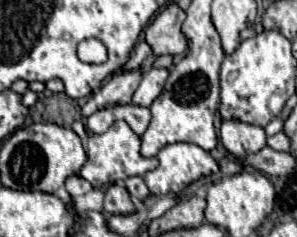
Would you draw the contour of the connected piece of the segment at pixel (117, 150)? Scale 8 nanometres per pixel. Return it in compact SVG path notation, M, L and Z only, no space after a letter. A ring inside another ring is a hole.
M117 120L107 132L89 136L89 140L87 140L87 162L80 169L78 175L95 188L105 188L109 184L123 182L129 176L145 176L149 170L157 168L159 162L155 158L143 158L139 154L139 146L141 146L141 140L129 128L129 124L123 120Z

